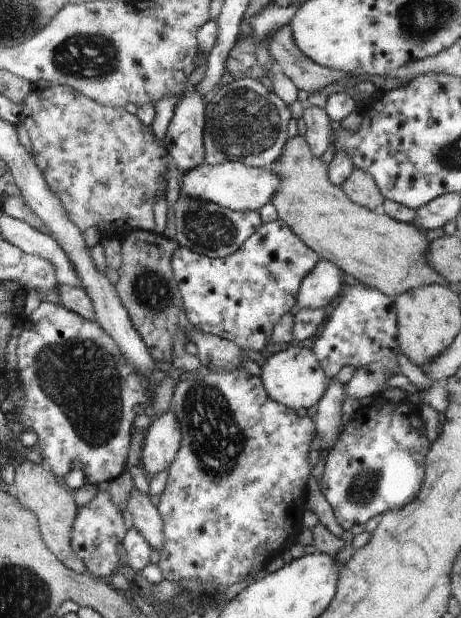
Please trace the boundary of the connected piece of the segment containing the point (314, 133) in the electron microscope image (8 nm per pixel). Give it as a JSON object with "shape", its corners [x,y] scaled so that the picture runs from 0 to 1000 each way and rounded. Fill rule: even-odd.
{"shape":[[[675,172],[662,176],[655,191],[666,204],[666,230],[685,254],[698,254],[722,227],[718,196],[703,176]]]}

